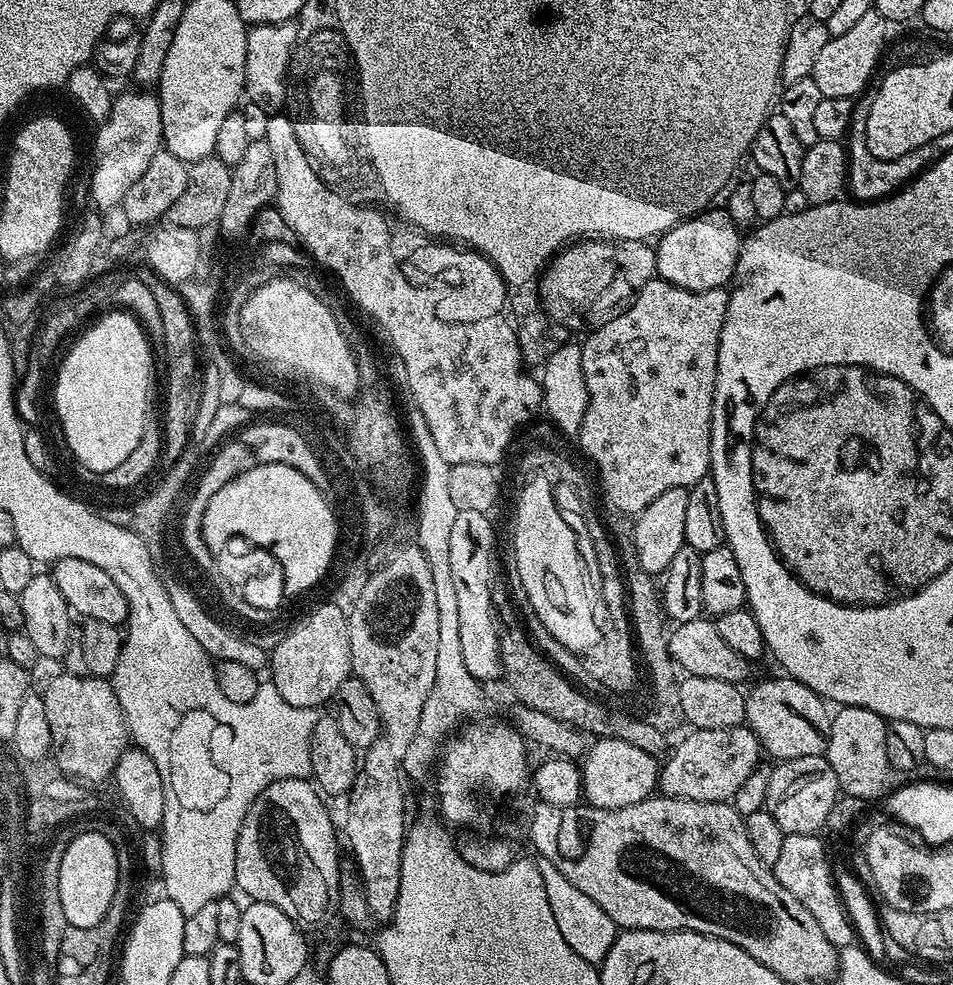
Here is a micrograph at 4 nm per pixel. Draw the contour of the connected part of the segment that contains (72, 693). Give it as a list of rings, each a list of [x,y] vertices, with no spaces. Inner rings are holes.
[[[65,670],[60,674],[42,688],[50,738],[55,745],[55,767],[64,776],[80,782],[104,780],[107,776],[109,779],[116,771],[118,758],[130,744],[118,698],[107,679],[89,674],[72,676]]]

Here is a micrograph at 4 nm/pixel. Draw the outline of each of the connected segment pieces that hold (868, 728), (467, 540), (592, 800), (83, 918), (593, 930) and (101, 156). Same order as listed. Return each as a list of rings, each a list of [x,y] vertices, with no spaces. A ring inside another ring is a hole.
[[[841,707],[833,715],[826,755],[843,795],[856,796],[863,802],[868,802],[871,796],[876,796],[883,790],[884,783],[890,777],[886,758],[887,729],[884,717],[874,714],[874,710]]]
[[[462,510],[450,526],[450,571],[458,597],[458,634],[462,637],[462,662],[474,679],[489,682],[501,675],[498,616],[492,612],[492,551],[496,532],[489,517],[478,510]]]
[[[600,738],[593,744],[596,745],[593,748],[591,745],[582,757],[582,796],[587,803],[594,808],[621,808],[634,806],[634,802],[642,802],[653,795],[658,784],[657,757],[646,754],[644,750],[638,750],[638,746],[630,746],[630,742]]]
[[[93,830],[77,831],[74,842],[70,842],[66,846],[66,854],[62,854],[58,871],[58,894],[67,921],[77,926],[98,926],[114,899],[118,878],[118,855],[110,839]]]
[[[536,856],[533,864],[538,868],[538,874],[545,883],[546,898],[549,899],[550,910],[553,911],[554,922],[557,923],[562,933],[562,938],[569,943],[571,950],[580,958],[590,961],[591,964],[599,965],[613,945],[618,929],[612,919],[602,910],[601,907],[593,905],[576,886],[565,878],[565,875],[558,871],[554,862],[548,858]]]
[[[135,90],[117,95],[112,112],[96,132],[96,165],[92,168],[92,200],[100,208],[119,209],[126,190],[138,182],[150,158],[162,150],[164,131],[160,101],[151,91]]]

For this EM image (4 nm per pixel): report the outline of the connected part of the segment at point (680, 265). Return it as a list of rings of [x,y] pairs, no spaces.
[[[723,207],[707,210],[683,220],[655,241],[656,276],[682,290],[701,292],[731,285],[740,253],[741,229],[734,226]]]

